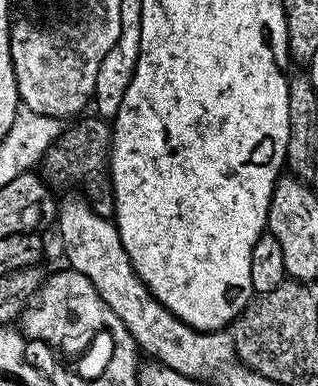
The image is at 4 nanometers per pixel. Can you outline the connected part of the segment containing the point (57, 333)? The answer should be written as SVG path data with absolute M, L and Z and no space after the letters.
M72 268L64 269L46 277L37 297L21 315L20 329L30 339L61 350L63 348L69 354L83 349L92 340L93 334L107 332L111 326L117 329L117 337L125 344L130 338L127 328L119 320L119 316L115 316L115 312L111 312L111 308L103 304L99 292L95 292L95 284L91 284L91 280L83 276L83 272L75 272Z

